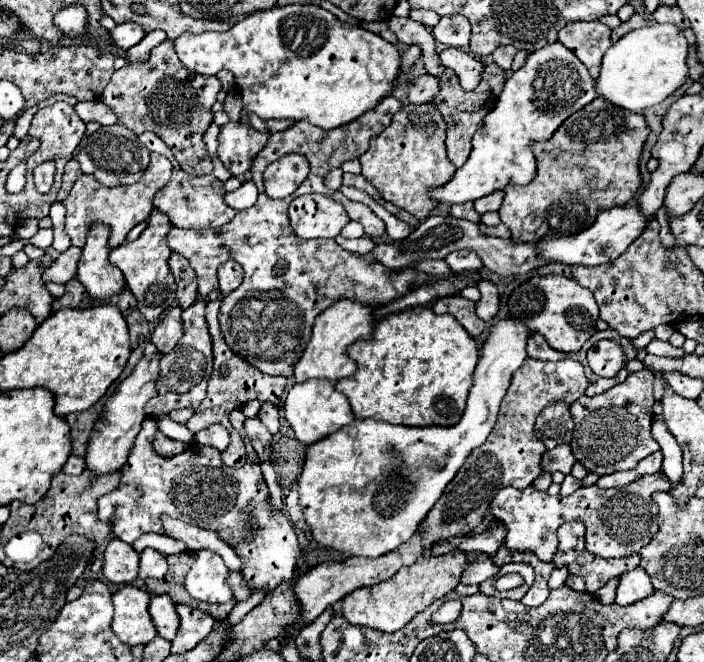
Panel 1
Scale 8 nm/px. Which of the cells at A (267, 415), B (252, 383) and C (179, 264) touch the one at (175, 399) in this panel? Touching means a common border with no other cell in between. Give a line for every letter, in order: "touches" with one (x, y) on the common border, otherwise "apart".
A: apart
B: touches (208, 329)
C: touches (191, 304)

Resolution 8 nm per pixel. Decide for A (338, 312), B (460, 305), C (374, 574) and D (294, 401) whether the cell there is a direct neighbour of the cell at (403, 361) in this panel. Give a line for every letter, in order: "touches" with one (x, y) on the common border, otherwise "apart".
A: touches (351, 357)
B: touches (456, 320)
C: apart
D: touches (345, 397)

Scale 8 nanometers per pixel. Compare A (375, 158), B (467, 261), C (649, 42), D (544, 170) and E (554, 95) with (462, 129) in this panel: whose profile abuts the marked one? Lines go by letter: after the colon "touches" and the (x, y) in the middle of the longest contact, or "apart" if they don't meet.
A: touches (444, 135)
B: apart
C: apart
D: apart
E: touches (482, 125)

